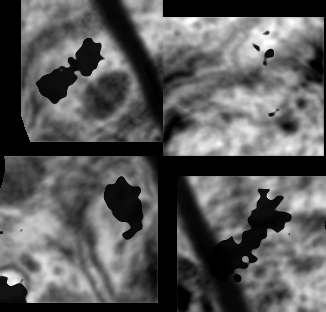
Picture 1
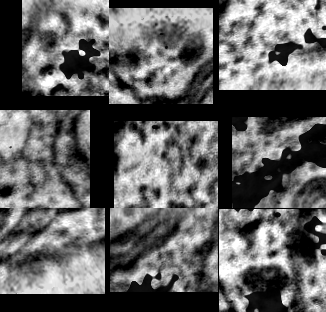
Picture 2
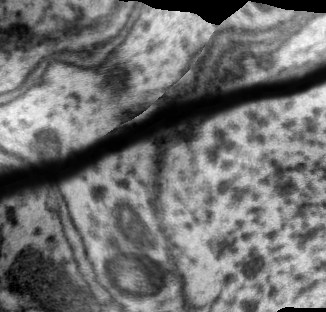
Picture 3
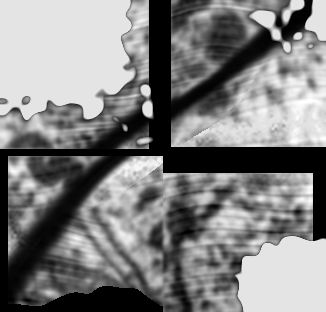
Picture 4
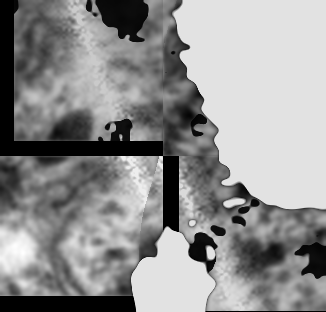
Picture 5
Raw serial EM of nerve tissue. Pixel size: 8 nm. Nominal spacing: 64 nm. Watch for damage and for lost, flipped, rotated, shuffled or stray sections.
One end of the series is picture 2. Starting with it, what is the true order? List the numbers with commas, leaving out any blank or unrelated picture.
2, 4, 5, 1, 3

